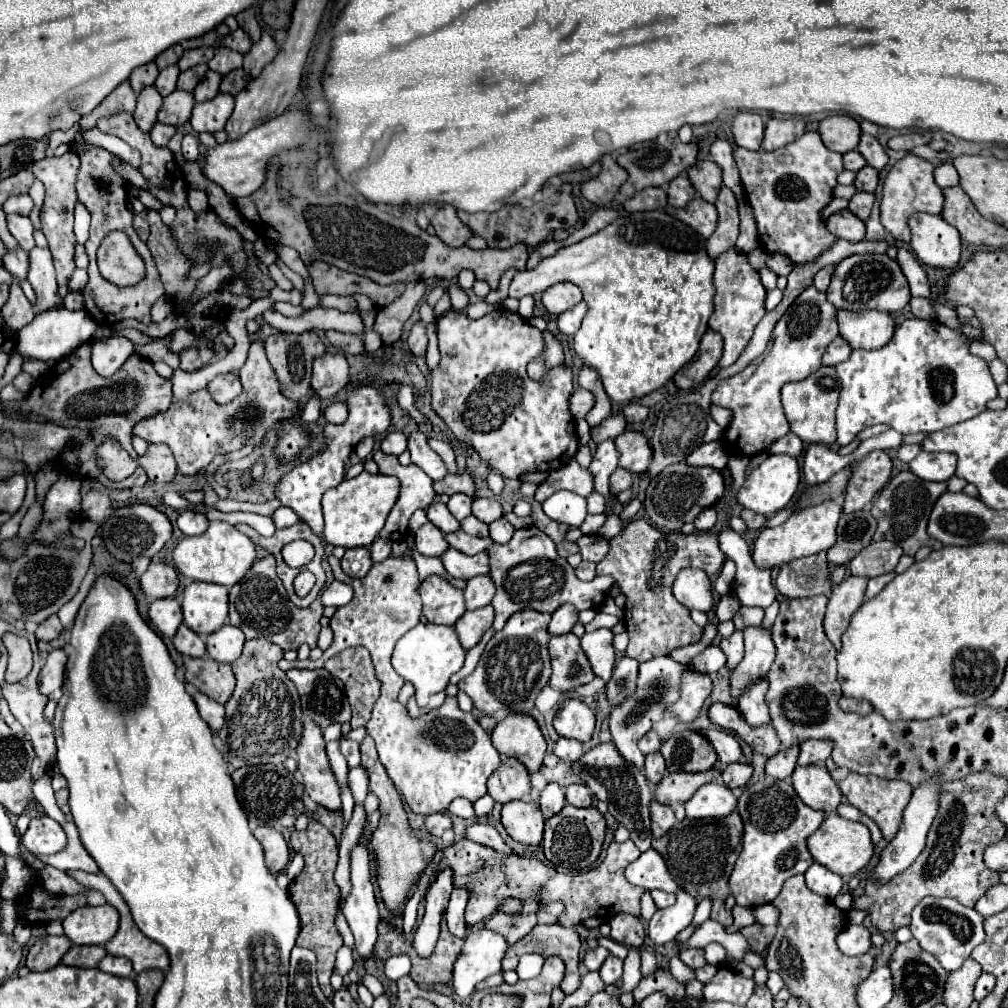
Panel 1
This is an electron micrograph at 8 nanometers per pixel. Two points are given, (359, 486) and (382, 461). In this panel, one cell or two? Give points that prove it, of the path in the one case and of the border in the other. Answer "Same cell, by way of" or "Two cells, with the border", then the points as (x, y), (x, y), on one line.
Two cells, with the border (379, 472), (400, 480), (398, 500), (390, 511), (386, 524), (380, 531), (379, 536)

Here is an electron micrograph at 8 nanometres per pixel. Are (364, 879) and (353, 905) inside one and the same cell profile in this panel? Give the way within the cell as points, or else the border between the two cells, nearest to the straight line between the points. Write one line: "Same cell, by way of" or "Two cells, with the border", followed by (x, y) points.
Same cell, by way of (359, 892), (359, 908)

